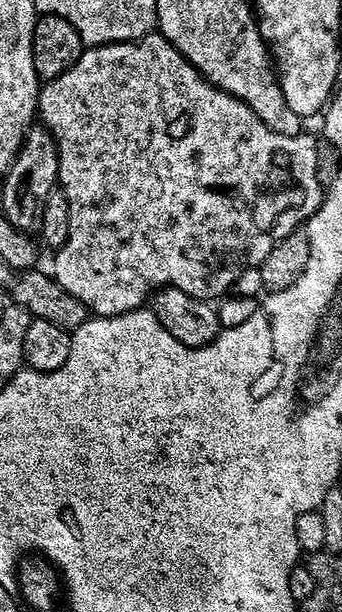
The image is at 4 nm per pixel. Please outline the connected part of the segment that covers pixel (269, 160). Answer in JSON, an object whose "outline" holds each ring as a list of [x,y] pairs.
{"outline":[[[159,33],[144,35],[132,43],[104,43],[98,47],[86,46],[79,61],[59,77],[42,82],[37,92],[37,115],[40,122],[55,137],[59,153],[59,189],[69,198],[71,205],[71,229],[67,241],[56,248],[51,274],[71,297],[83,301],[97,317],[122,315],[144,308],[154,291],[162,287],[183,289],[192,299],[217,301],[236,284],[248,267],[260,265],[275,249],[283,237],[287,237],[308,223],[321,207],[323,183],[317,176],[317,143],[308,133],[284,135],[275,133],[263,123],[253,110],[226,91],[208,83]]]}

